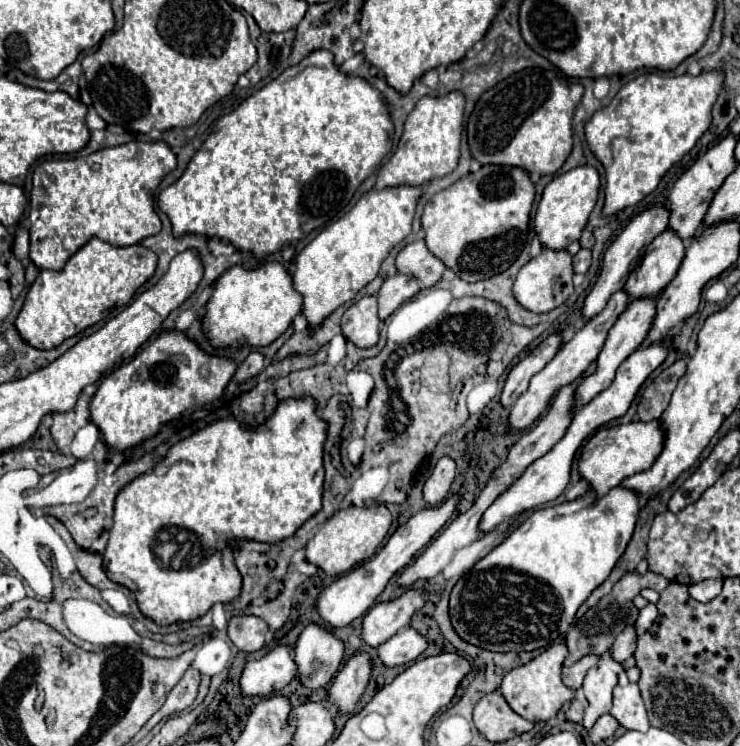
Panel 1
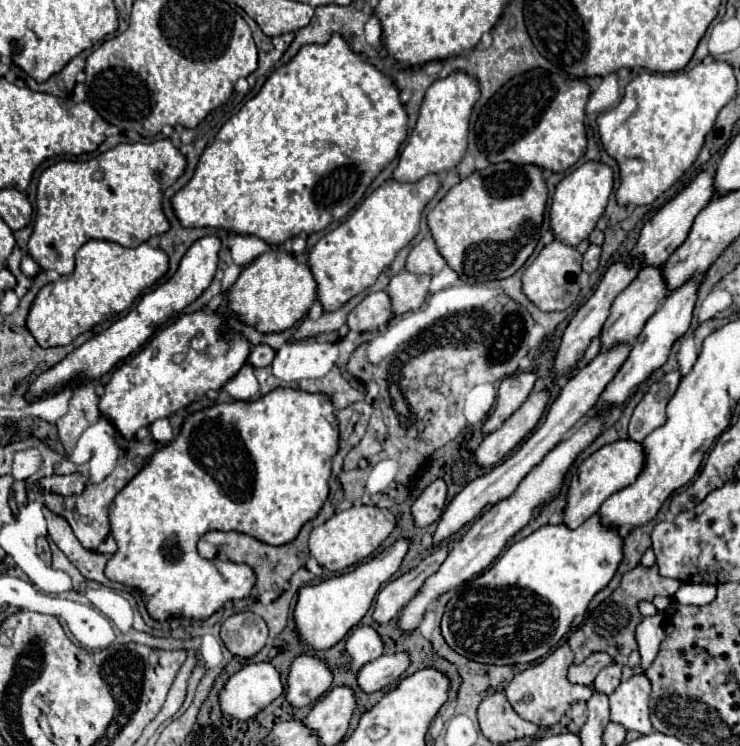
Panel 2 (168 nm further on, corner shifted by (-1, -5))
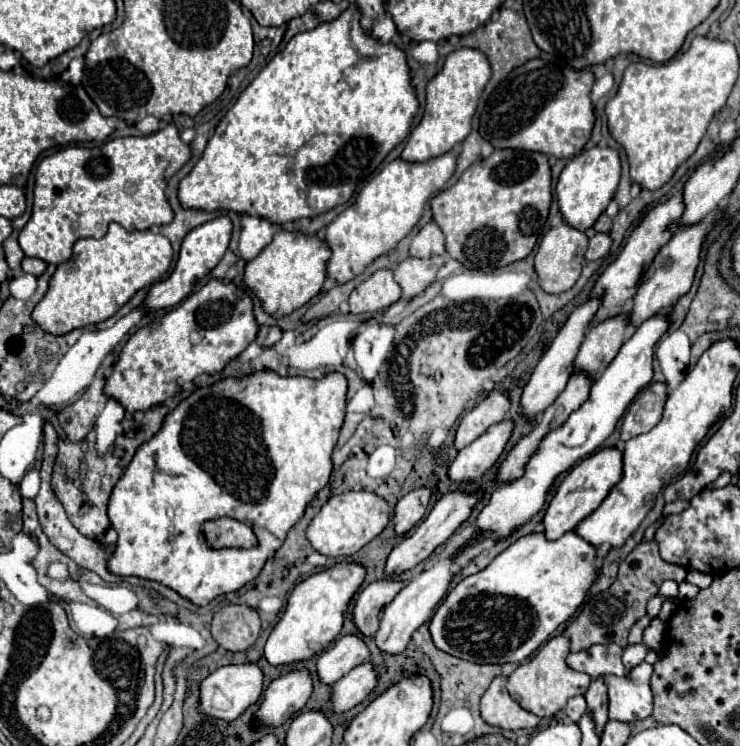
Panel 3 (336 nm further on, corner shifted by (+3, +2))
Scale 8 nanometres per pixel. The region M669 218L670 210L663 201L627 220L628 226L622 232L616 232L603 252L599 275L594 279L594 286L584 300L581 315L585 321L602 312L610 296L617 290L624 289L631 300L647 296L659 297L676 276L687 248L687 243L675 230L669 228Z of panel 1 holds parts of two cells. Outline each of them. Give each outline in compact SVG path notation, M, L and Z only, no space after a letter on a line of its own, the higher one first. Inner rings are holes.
M663 201L661 204L652 205L652 207L648 207L637 216L627 220L626 223L629 223L628 226L626 226L622 232L620 232L620 230L616 232L614 239L608 243L603 252L599 275L594 279L594 286L584 300L581 315L585 321L594 318L599 312L602 312L614 292L624 289L628 275L635 269L636 264L640 262L643 253L645 253L645 248L648 247L648 244L650 244L656 236L664 232L666 228L669 228L669 218L670 210L666 208Z
M666 228L656 236L628 275L624 291L629 294L629 298L659 297L680 269L685 248L687 243L672 228Z

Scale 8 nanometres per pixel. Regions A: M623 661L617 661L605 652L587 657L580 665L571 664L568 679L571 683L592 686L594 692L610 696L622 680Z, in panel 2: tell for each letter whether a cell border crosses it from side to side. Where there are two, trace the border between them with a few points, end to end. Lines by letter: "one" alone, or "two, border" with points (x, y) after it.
A: two, border (617, 661), (605, 666), (596, 675), (591, 683), (592, 685)

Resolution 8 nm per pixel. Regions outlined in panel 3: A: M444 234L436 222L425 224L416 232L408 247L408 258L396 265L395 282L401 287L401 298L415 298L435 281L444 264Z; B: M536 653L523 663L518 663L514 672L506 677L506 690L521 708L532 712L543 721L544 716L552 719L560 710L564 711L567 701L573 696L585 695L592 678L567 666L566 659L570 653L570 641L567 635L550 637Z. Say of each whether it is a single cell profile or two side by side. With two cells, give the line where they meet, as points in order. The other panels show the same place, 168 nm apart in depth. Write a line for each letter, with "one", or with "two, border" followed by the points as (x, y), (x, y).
A: two, border (409, 256), (426, 258), (439, 255), (443, 257)
B: one

